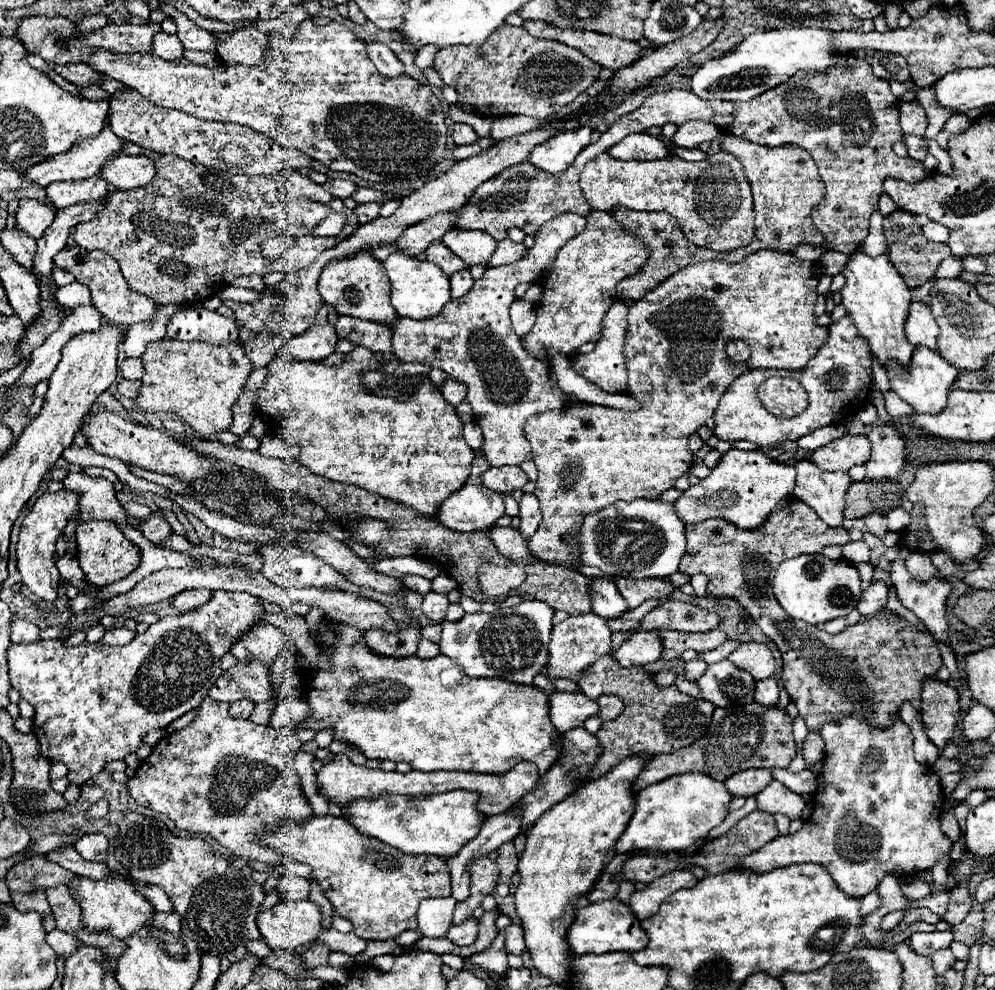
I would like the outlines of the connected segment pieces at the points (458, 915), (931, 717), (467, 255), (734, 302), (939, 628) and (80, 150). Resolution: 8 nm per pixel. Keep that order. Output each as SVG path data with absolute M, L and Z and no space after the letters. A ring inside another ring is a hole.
M480 858L478 862L474 862L470 866L470 878L472 878L470 896L468 896L468 900L456 904L454 924L462 924L464 918L472 916L472 912L480 906L480 902L488 894L492 894L492 890L498 884L498 866L496 866L496 862L490 860L490 858Z
M926 678L922 686L922 714L926 736L938 748L944 748L960 720L956 688L938 678Z
M450 228L442 242L460 256L468 266L486 264L496 250L496 240L486 232L472 232L466 228Z
M758 250L738 264L728 264L724 260L696 262L678 270L640 302L630 304L624 344L628 368L626 394L636 398L642 406L638 410L616 410L606 406L580 406L574 410L572 404L560 410L536 414L524 426L524 434L532 446L532 460L538 468L534 496L540 500L542 508L542 522L528 542L532 554L544 562L578 566L580 552L572 534L580 530L584 514L614 504L616 500L656 500L658 494L672 488L674 480L686 474L694 462L694 454L688 448L690 434L694 434L714 414L732 380L752 370L804 368L828 338L828 328L820 326L818 316L814 314L820 274L822 270L818 262L804 262L794 254L782 254L776 250ZM732 340L748 344L748 360L728 360L726 346Z
M900 560L892 562L890 580L902 606L912 610L926 624L934 640L948 644L948 622L944 604L950 594L950 584L938 576L916 580L908 574L906 566Z
M104 126L104 130L96 136L96 138L90 138L90 140L80 140L76 142L68 152L64 154L56 154L56 156L50 156L48 160L24 170L20 176L24 176L24 180L32 180L32 184L40 184L40 188L46 188L48 184L56 182L56 180L80 180L80 178L90 178L90 176L96 176L100 172L100 166L104 164L104 160L108 158L114 158L120 148L122 148L124 140L116 138L108 126Z

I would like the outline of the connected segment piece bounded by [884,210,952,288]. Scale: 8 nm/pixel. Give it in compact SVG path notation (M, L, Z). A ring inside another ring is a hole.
M896 210L892 212L890 216L884 218L884 236L886 236L886 242L888 242L888 256L892 260L892 264L896 266L896 270L900 272L900 276L904 280L908 280L908 288L916 288L916 286L922 286L924 282L932 280L936 276L936 268L938 264L952 256L950 248L946 244L936 244L936 242L930 242L922 236L922 230L920 230L920 224L914 222L912 214L904 212L904 210Z

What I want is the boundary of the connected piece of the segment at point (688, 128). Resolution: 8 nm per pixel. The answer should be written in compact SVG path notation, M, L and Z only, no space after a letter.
M684 122L678 126L676 134L672 136L672 142L682 148L698 148L702 142L712 142L720 132L714 124L708 122Z

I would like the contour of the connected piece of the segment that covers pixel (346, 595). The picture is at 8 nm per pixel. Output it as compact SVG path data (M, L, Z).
M292 588L288 590L290 602L304 602L312 608L322 608L324 616L336 622L348 622L360 630L382 628L388 632L398 630L388 610L378 602L364 600L352 592L326 590L326 588Z

